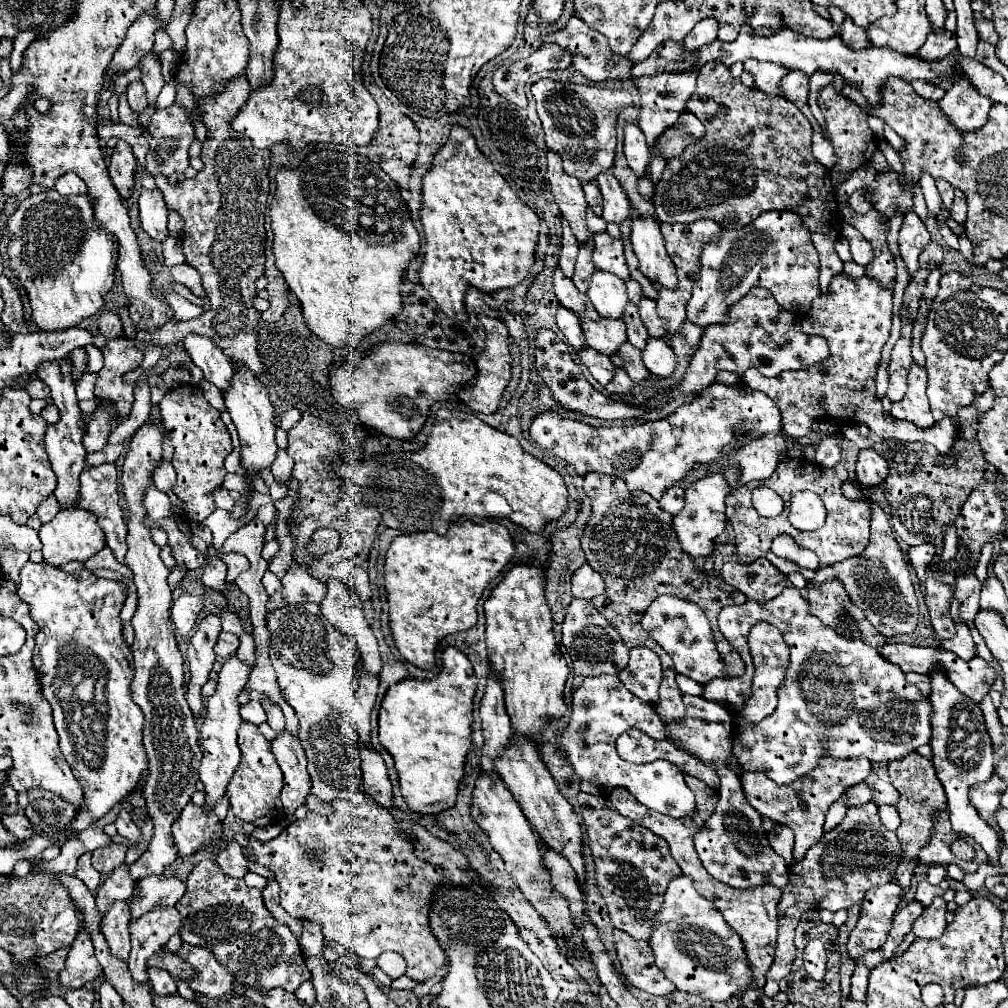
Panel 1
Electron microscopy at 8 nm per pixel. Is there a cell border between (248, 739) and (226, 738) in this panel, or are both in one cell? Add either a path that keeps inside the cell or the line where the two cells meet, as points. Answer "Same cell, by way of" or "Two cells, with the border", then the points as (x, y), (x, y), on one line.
Two cells, with the border (226, 795), (227, 786), (231, 783), (233, 774), (235, 774), (240, 763), (242, 763), (241, 751), (238, 745), (238, 731), (240, 725), (244, 722)

